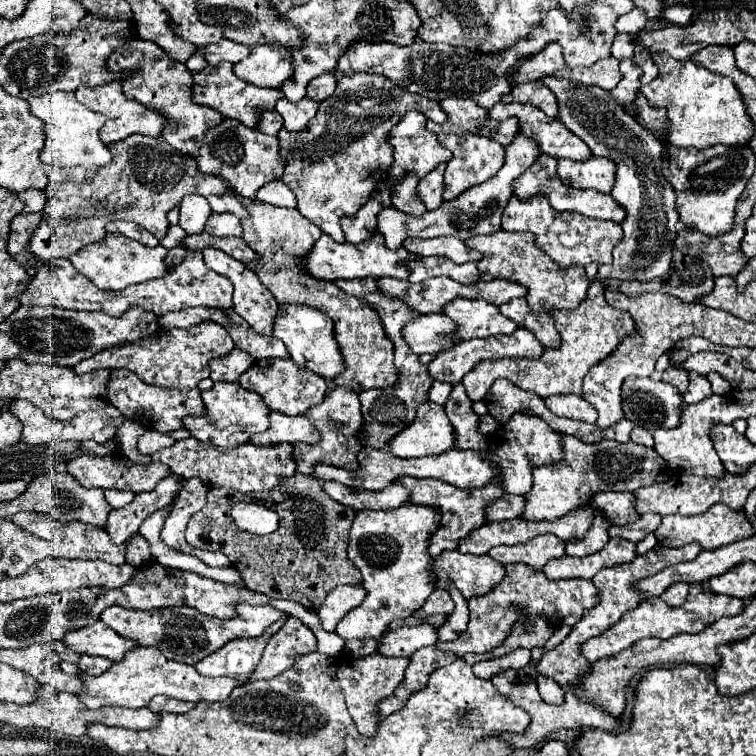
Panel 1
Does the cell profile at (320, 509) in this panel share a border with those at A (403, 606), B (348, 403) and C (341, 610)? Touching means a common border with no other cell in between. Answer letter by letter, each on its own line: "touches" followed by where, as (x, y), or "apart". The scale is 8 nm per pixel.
A: touches (347, 548)
B: touches (305, 474)
C: touches (330, 591)

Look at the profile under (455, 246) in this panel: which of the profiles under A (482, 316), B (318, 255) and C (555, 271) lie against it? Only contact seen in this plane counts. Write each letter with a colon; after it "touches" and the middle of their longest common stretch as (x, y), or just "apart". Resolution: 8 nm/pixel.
A: apart
B: touches (410, 251)
C: touches (474, 249)

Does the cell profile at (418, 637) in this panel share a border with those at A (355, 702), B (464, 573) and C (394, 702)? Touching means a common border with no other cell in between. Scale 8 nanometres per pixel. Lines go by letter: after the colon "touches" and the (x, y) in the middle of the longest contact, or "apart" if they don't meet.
A: touches (392, 657)
B: apart
C: touches (421, 647)

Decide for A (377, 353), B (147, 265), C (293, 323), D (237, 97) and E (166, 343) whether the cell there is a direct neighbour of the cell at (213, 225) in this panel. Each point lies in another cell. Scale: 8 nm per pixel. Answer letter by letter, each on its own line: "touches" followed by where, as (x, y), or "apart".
A: touches (241, 228)
B: apart
C: apart
D: apart
E: apart

